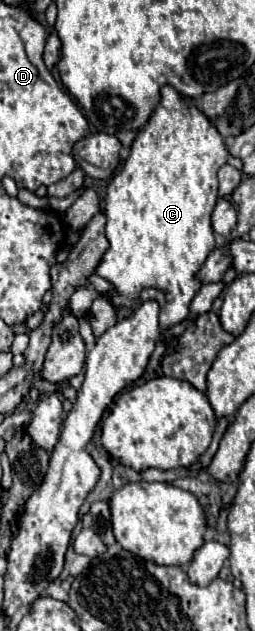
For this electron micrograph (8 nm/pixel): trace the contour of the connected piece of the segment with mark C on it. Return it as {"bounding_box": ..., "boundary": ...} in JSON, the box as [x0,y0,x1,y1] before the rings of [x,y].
{"bounding_box":[95,85,229,329],"boundary":[[[163,85],[161,101],[155,107],[153,115],[147,119],[145,127],[137,131],[137,137],[131,145],[131,155],[107,185],[105,233],[109,239],[109,249],[103,253],[95,273],[115,285],[115,293],[109,297],[111,305],[133,309],[139,303],[137,295],[141,289],[159,287],[167,293],[167,305],[161,309],[161,329],[173,327],[189,315],[189,303],[201,287],[195,273],[215,247],[211,211],[219,199],[217,169],[227,163],[227,157],[229,151],[225,147],[225,141],[211,119],[175,87]]]}

